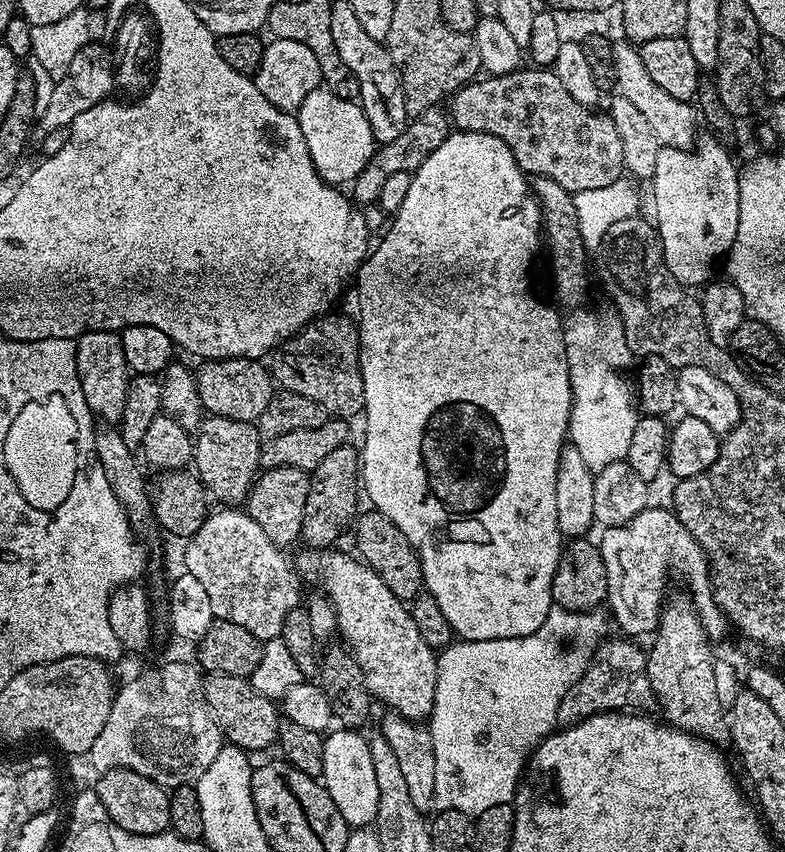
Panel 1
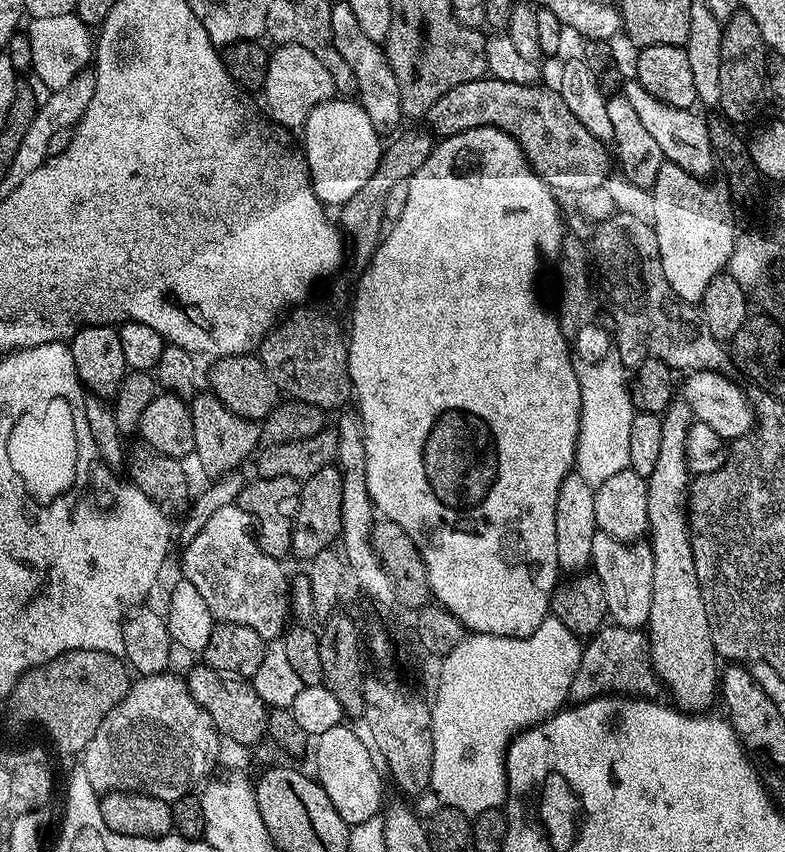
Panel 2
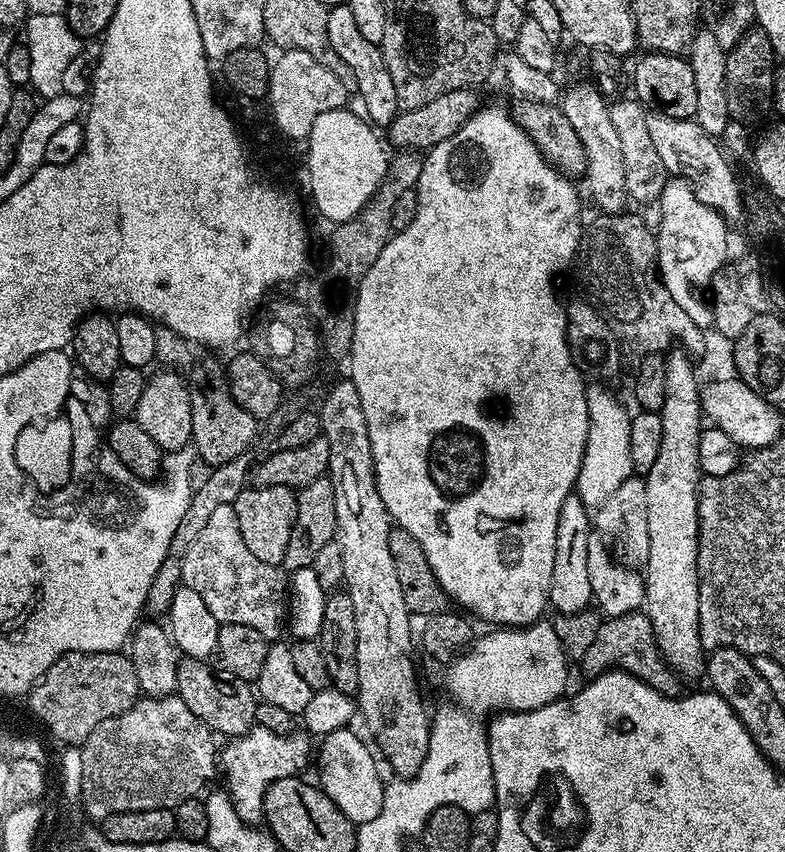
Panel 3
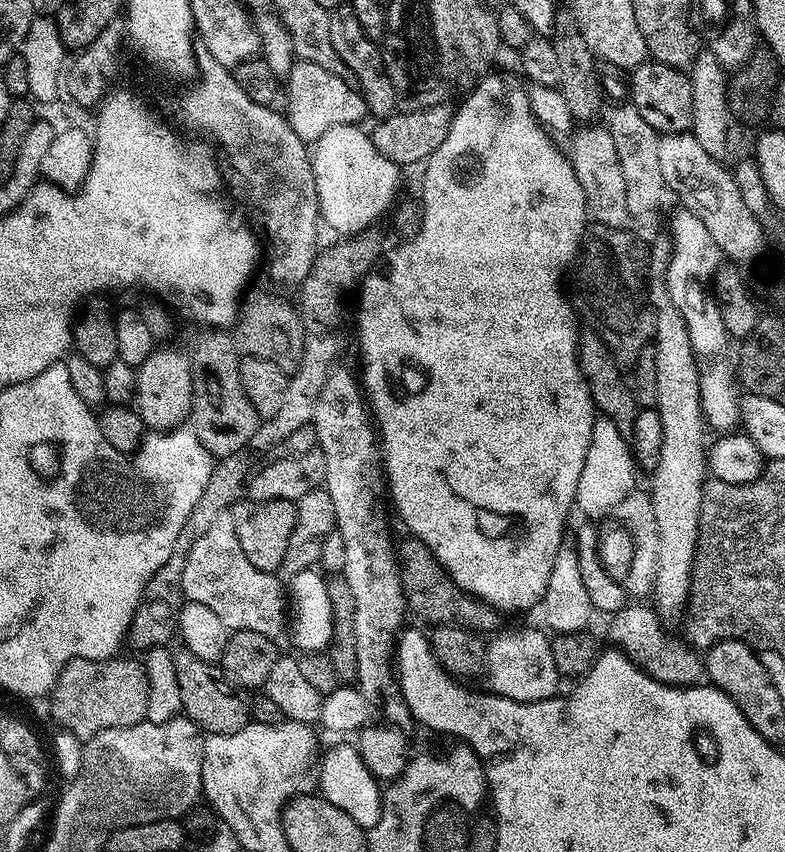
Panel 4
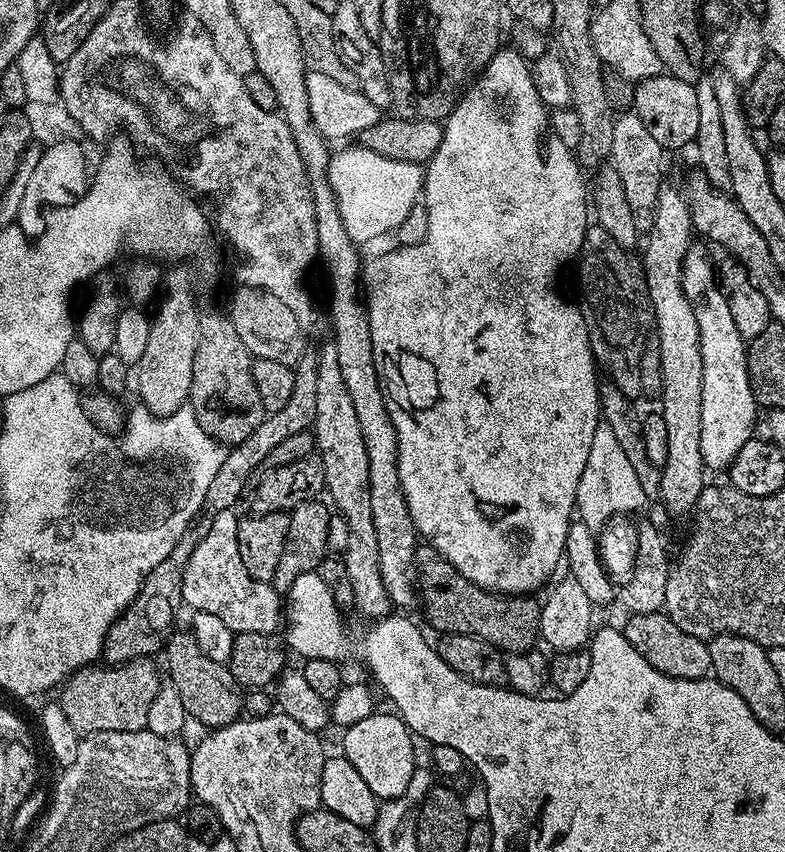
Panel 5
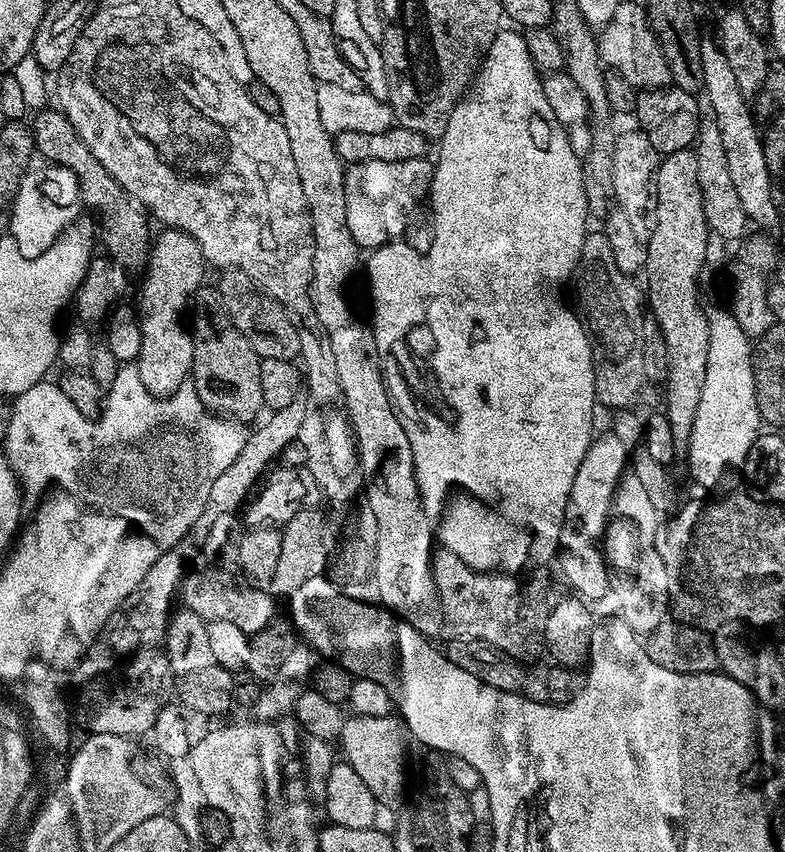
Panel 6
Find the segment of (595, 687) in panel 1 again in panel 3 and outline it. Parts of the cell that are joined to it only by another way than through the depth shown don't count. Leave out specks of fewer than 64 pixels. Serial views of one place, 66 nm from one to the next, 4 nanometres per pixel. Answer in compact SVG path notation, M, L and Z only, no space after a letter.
M640 610L621 616L609 616L601 622L598 626L598 638L594 638L590 650L586 650L586 654L579 657L578 664L588 678L619 670L638 677L642 682L646 682L646 686L658 690L658 694L663 696L679 696L682 692L681 677L665 662L654 638L654 626L650 626L650 618Z

